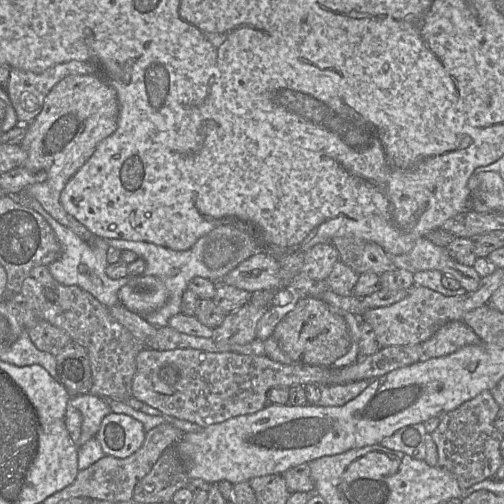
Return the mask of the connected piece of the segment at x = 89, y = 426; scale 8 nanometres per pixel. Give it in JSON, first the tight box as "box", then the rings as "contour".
{"box":[69,393,111,446],"contour":[[[90,393],[71,396],[69,403],[82,415],[81,436],[77,443],[81,446],[96,436],[102,419],[111,413],[111,409],[106,399]]]}

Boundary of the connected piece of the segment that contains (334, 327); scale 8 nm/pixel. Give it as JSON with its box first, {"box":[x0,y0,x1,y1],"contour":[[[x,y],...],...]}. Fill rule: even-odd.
{"box":[272,297,351,367],"contour":[[[303,297],[275,327],[272,336],[295,364],[331,367],[351,347],[349,328],[342,311],[329,307],[319,297]]]}

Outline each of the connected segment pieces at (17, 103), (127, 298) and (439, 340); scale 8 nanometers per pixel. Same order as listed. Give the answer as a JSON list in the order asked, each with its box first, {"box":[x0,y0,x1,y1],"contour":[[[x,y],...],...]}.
[{"box":[7,60,96,124],"contour":[[[83,60],[59,63],[42,72],[11,68],[7,93],[16,111],[18,124],[31,123],[41,112],[51,89],[66,76],[96,73],[96,65]]]},{"box":[119,276,168,317],"contour":[[[155,276],[130,277],[119,290],[120,304],[142,317],[158,310],[167,301],[168,293],[164,283]]]},{"box":[421,320,483,359],"contour":[[[462,320],[450,321],[421,343],[423,359],[449,355],[467,345],[483,343],[477,334]]]}]

